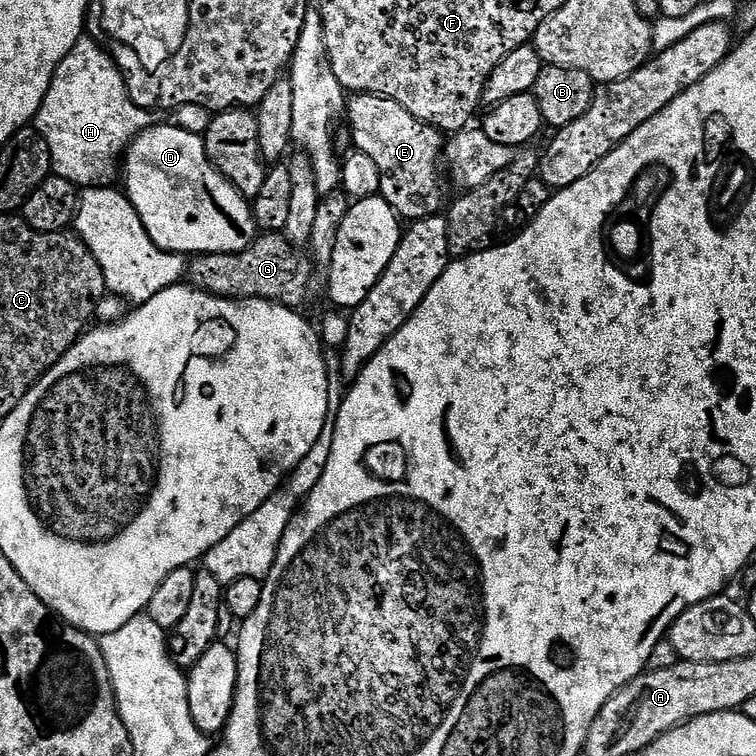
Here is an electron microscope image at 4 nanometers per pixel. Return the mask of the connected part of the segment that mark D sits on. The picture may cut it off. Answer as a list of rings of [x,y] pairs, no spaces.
[[[157,122],[133,136],[127,148],[122,191],[154,246],[173,254],[238,252],[257,237],[258,223],[252,217],[245,194],[208,163],[197,133],[192,133],[188,128],[179,128],[176,124]]]

